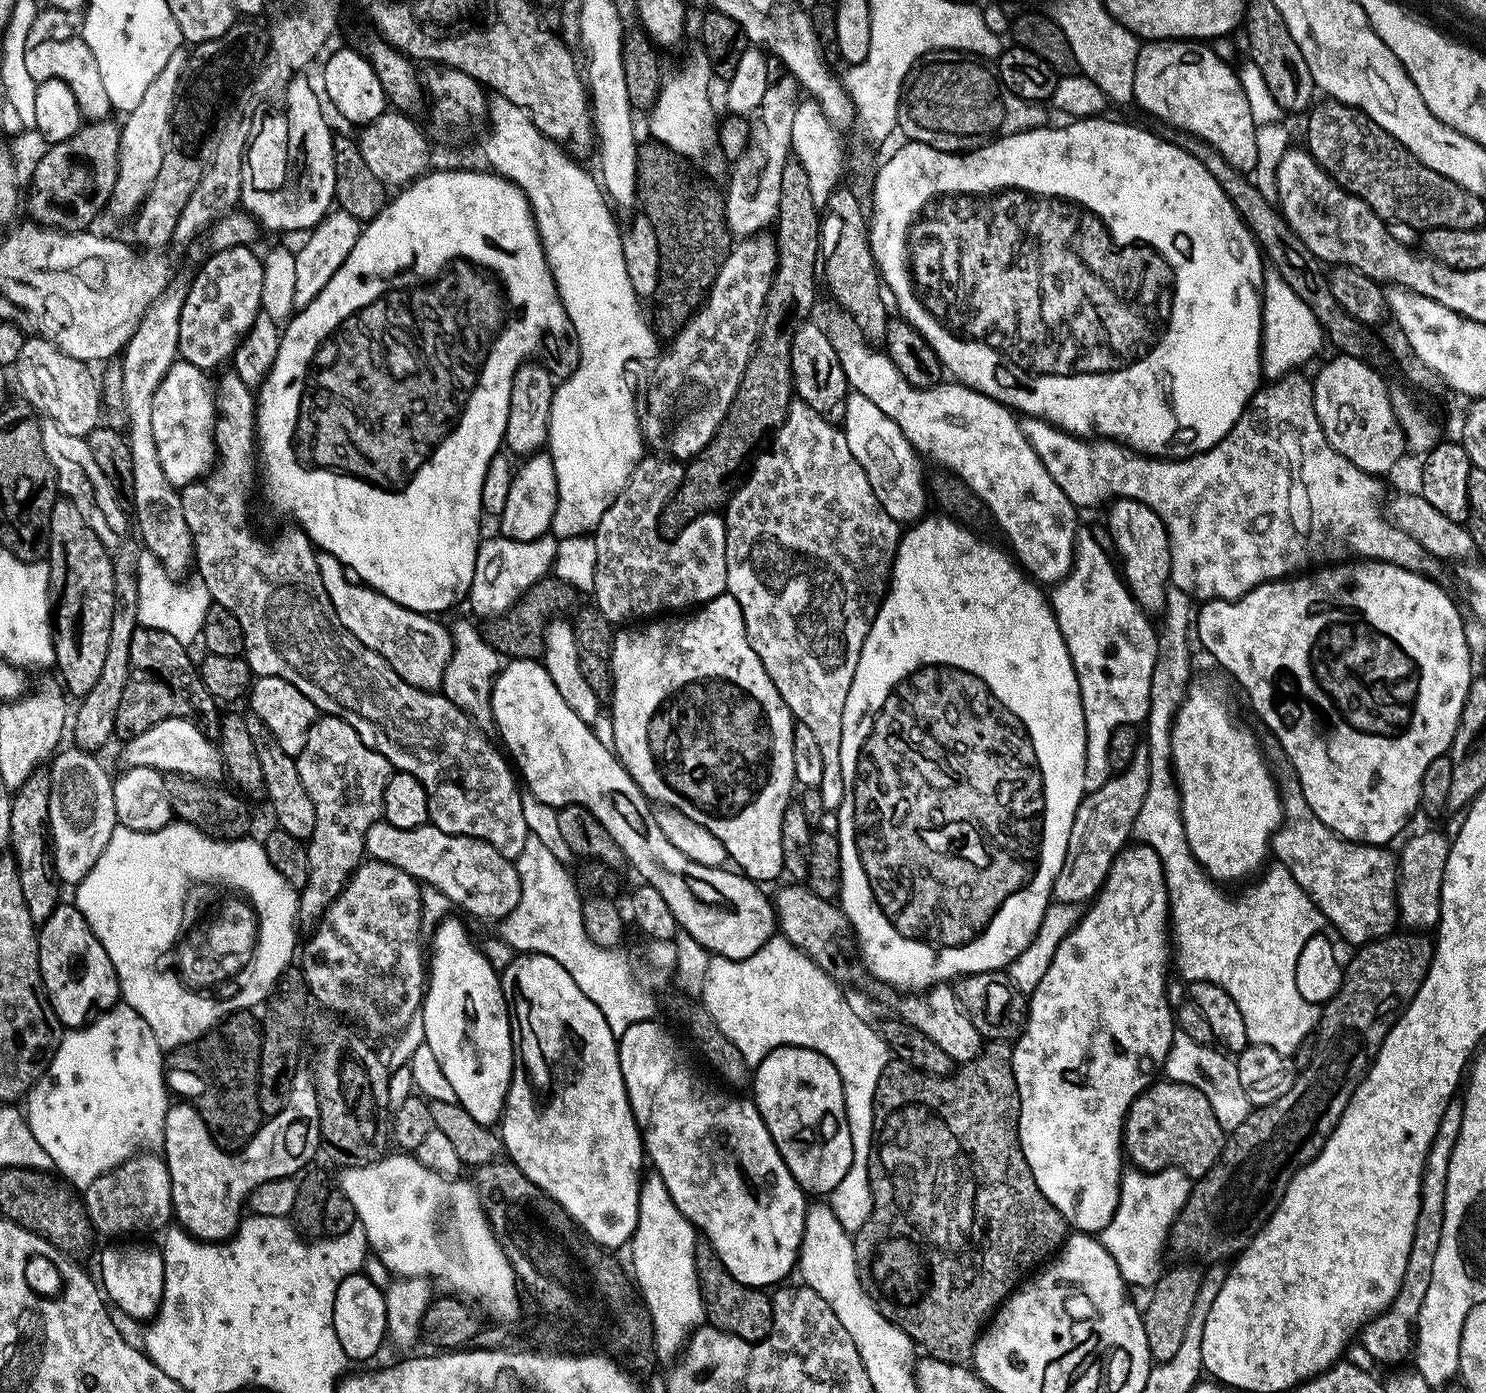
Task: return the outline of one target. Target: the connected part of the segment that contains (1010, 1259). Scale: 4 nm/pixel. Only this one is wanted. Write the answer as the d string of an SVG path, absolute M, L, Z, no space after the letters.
M1007 1040L987 1041L979 1056L959 1065L947 1076L931 1076L906 1062L889 1059L888 1065L882 1070L882 1078L878 1078L874 1094L874 1130L876 1135L872 1142L872 1157L868 1159L872 1213L866 1226L854 1233L854 1254L860 1281L876 1309L894 1326L902 1329L912 1339L913 1345L921 1349L924 1347L928 1351L925 1353L933 1360L967 1365L976 1349L976 1341L996 1309L1016 1291L1023 1281L1020 1279L1035 1264L1043 1265L1065 1243L1070 1232L1064 1215L1049 1202L1042 1190L1038 1190L1038 1182L1034 1182L1034 1174L1020 1149L1020 1095L1012 1069L1012 1044Z

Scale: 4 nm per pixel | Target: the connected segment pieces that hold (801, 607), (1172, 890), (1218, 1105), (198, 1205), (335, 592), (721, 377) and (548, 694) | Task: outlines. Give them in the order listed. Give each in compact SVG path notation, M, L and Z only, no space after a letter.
M799 398L793 399L792 405L788 407L786 422L782 422L782 426L771 437L768 446L769 448L757 458L752 473L744 480L744 485L741 488L739 485L733 491L726 505L728 541L726 540L723 545L726 550L726 578L728 579L726 592L740 603L750 646L754 650L754 654L758 654L762 666L766 666L766 674L770 674L774 686L778 686L778 694L782 694L793 717L814 733L824 765L822 782L819 786L822 794L822 806L826 810L836 810L840 807L844 793L842 762L840 761L842 710L846 706L846 694L850 694L850 682L854 682L854 670L858 666L858 658L862 654L866 634L870 634L870 626L888 591L892 563L896 560L896 547L900 545L902 528L894 518L890 518L890 514L886 514L886 510L882 510L882 502L878 502L878 498L870 486L870 478L866 478L866 470L862 470L862 466L858 466L858 458L854 458L854 454L850 454L850 446L846 446L843 431L838 430L837 425L830 423L826 418L822 418L822 414L818 414L818 410L810 410L810 406L806 406L806 402L802 402Z
M1169 587L1166 594L1166 602L1164 603L1164 611L1158 620L1158 635L1156 638L1156 661L1154 662L1154 674L1150 682L1150 710L1148 711L1148 719L1146 721L1146 729L1148 728L1148 736L1146 732L1146 747L1148 750L1148 769L1150 770L1150 778L1148 779L1148 789L1146 790L1146 798L1142 802L1142 810L1138 810L1138 818L1136 819L1136 827L1134 836L1137 841L1146 846L1150 846L1154 850L1154 854L1158 854L1158 858L1164 867L1164 881L1168 887L1168 915L1170 917L1170 940L1174 945L1174 968L1185 976L1185 981L1193 980L1209 980L1218 986L1222 986L1222 990L1226 990L1230 994L1230 998L1234 998L1234 1002L1238 1002L1238 1010L1242 1010L1242 1019L1246 1022L1246 1034L1248 1035L1249 1044L1261 1044L1262 1046L1270 1046L1274 1050L1278 1050L1284 1056L1292 1056L1298 1050L1301 1042L1309 1039L1317 1031L1321 1009L1315 1004L1306 1002L1306 998L1302 998L1302 994L1298 994L1298 986L1294 986L1294 966L1298 962L1298 954L1302 954L1302 946L1306 946L1306 942L1310 942L1312 936L1317 935L1321 931L1320 927L1325 927L1326 921L1323 914L1320 913L1320 907L1306 894L1306 890L1302 890L1302 886L1298 886L1298 882L1294 878L1294 874L1290 874L1290 870L1286 870L1286 866L1279 862L1272 862L1267 865L1259 873L1258 878L1253 879L1247 885L1241 896L1236 896L1231 900L1226 893L1223 892L1221 885L1210 879L1201 868L1198 861L1192 857L1190 846L1186 842L1186 834L1184 833L1184 823L1180 817L1180 794L1176 790L1174 783L1174 773L1172 771L1172 747L1170 746L1170 738L1172 737L1172 723L1176 717L1176 711L1182 706L1184 695L1188 692L1188 681L1193 679L1192 658L1194 652L1188 648L1187 630L1189 629L1189 611L1194 605L1192 597L1186 595L1182 590Z
M1178 1030L1173 1031L1170 1050L1164 1059L1162 1072L1167 1079L1175 1080L1178 1084L1202 1090L1202 1094L1206 1094L1206 1099L1210 1101L1210 1110L1214 1110L1214 1118L1218 1118L1225 1133L1242 1126L1242 1122L1246 1122L1248 1113L1254 1107L1242 1090L1235 1059L1229 1058L1215 1047L1194 1042L1194 1038L1189 1038L1187 1034L1182 1034Z
M297 1070L292 1079L292 1085L290 1086L290 1094L286 1098L286 1106L278 1113L277 1116L269 1116L261 1123L259 1130L254 1134L254 1138L247 1146L245 1146L240 1152L224 1152L217 1144L212 1140L212 1135L208 1132L206 1122L202 1122L200 1113L196 1111L195 1107L188 1102L176 1102L169 1107L166 1114L166 1122L164 1123L164 1143L162 1145L162 1159L168 1166L168 1173L170 1174L170 1182L172 1183L172 1211L174 1213L174 1220L179 1227L184 1231L189 1232L192 1236L195 1236L197 1240L206 1240L209 1242L223 1242L231 1240L236 1234L237 1228L240 1226L242 1219L242 1209L247 1205L248 1195L251 1194L258 1186L262 1186L262 1182L267 1180L273 1180L274 1178L292 1178L297 1174L295 1172L303 1173L305 1169L309 1167L308 1163L315 1158L316 1152L321 1151L322 1141L320 1138L320 1115L318 1114L318 1094L316 1093L316 1082L311 1071L304 1072L305 1070Z
M320 552L316 557L316 561L322 578L322 586L342 622L342 626L346 626L346 630L350 630L350 634L354 634L354 638L358 638L358 642L362 642L370 650L382 654L382 658L386 658L386 662L390 662L390 666L406 682L410 682L416 688L439 689L444 678L444 671L448 665L448 659L452 653L451 631L447 627L443 628L436 621L439 619L433 618L431 615L403 608L398 602L386 598L380 592L375 592L373 588L367 587L360 582L355 584L354 581L347 580L344 577L346 575L344 565L329 552Z
M757 234L741 239L739 243L735 245L729 251L727 258L724 260L723 266L718 270L716 280L712 283L712 289L708 292L708 297L704 299L704 303L700 305L697 312L695 312L691 318L681 326L678 335L672 337L668 348L659 353L658 359L655 361L654 369L652 372L652 385L648 388L648 409L643 409L642 412L642 429L643 439L645 445L653 453L663 454L665 456L671 456L681 462L687 462L692 457L697 456L707 444L710 442L710 438L720 428L720 423L726 418L726 414L730 410L730 406L734 402L736 397L736 391L738 386L742 382L742 374L746 370L746 362L750 362L752 357L752 351L756 348L756 340L760 336L760 323L764 318L764 304L768 301L768 291L772 285L772 279L776 273L776 242L771 235Z
M509 659L501 667L492 687L492 722L495 731L500 731L499 743L506 749L523 787L532 792L538 802L546 802L546 806L551 808L559 810L567 804L577 804L590 810L590 814L594 814L594 818L606 826L610 838L618 842L625 861L636 867L637 874L641 876L639 879L654 886L654 890L662 894L677 925L686 934L690 934L690 938L697 940L709 954L725 956L731 960L745 960L759 950L763 941L777 935L776 909L769 893L767 896L757 881L748 879L736 870L728 872L727 867L702 866L702 862L686 858L678 846L670 846L670 838L662 834L648 797L621 766L615 751L605 741L604 745L592 733L590 725L582 722L582 718L578 718L578 714L566 706L566 701L562 699L562 694L558 694L554 682L550 682L550 674L540 660Z

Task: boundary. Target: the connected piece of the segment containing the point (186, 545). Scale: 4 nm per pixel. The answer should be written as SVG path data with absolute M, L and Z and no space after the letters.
M173 283L165 290L161 299L155 300L151 308L140 320L138 330L124 347L119 366L122 372L123 393L125 394L123 415L128 415L126 439L133 459L133 492L130 503L136 507L134 524L140 527L140 536L144 539L147 551L160 561L169 576L183 577L187 568L194 564L192 535L190 526L186 526L186 514L182 514L180 493L174 485L166 482L162 474L162 462L158 462L158 448L154 446L154 394L166 378L166 370L176 363L180 347L178 346L178 326L180 311L188 297L188 288Z

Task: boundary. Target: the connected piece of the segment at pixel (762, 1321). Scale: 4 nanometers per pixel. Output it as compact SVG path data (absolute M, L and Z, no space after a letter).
M706 1238L697 1239L694 1246L694 1266L700 1287L700 1297L704 1299L704 1314L707 1323L720 1332L737 1336L743 1340L765 1340L772 1329L772 1298L767 1291L752 1288L738 1282L730 1270L718 1258L714 1246Z

